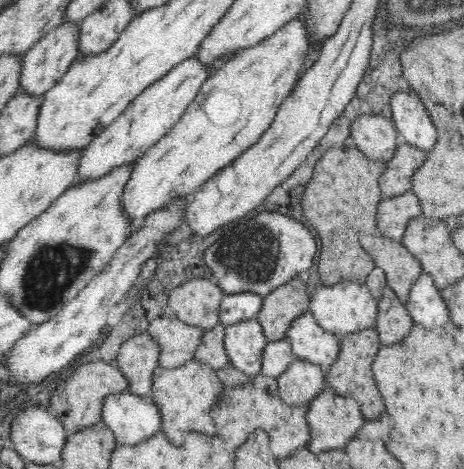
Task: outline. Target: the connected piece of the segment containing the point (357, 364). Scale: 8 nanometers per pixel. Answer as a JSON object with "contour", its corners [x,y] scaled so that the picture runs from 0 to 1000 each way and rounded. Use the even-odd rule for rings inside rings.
{"contour":[[[789,699],[731,716],[731,746],[722,772],[709,783],[711,793],[700,802],[711,823],[737,840],[763,840],[763,849],[823,849],[815,840],[815,821],[808,819],[806,795],[800,793],[808,755],[815,755],[823,736],[817,712],[804,699]]]}

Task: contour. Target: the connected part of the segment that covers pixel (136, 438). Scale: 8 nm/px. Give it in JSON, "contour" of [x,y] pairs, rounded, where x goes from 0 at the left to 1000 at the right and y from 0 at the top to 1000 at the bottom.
{"contour":[[[280,836],[231,842],[220,853],[220,904],[246,925],[254,951],[289,949],[349,921],[349,887],[323,846]]]}

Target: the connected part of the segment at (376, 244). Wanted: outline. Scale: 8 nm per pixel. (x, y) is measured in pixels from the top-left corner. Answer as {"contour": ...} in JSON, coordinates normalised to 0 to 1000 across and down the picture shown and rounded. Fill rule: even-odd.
{"contour":[[[776,499],[776,516],[802,548],[808,567],[825,576],[834,610],[875,648],[886,610],[892,610],[894,595],[914,578],[907,559],[866,516],[832,503]]]}

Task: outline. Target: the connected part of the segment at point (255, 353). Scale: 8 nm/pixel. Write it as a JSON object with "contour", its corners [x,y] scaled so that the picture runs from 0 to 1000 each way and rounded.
{"contour":[[[554,680],[485,693],[483,738],[498,778],[545,804],[563,793],[565,751],[580,725]]]}

